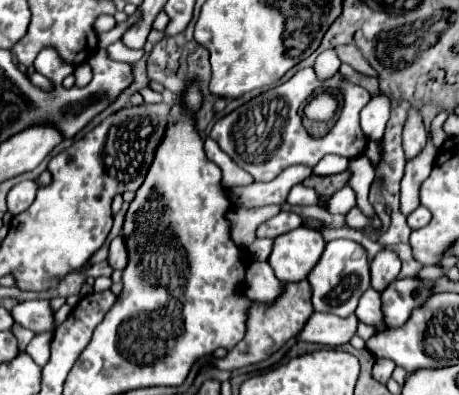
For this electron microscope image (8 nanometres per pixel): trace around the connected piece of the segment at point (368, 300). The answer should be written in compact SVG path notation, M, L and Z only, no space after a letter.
M368 288L368 290L360 296L360 304L358 304L358 308L356 308L356 316L358 316L358 320L376 326L378 332L382 332L382 330L384 330L384 322L382 322L380 292Z

